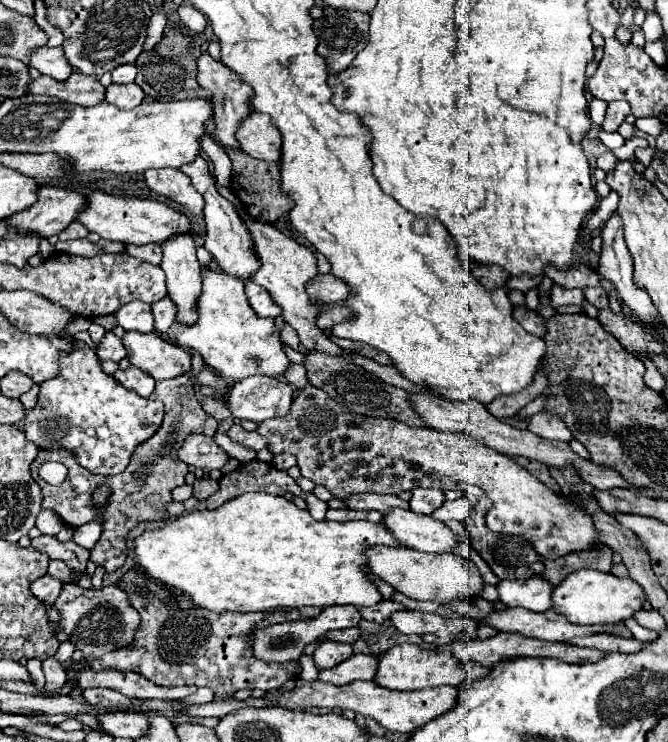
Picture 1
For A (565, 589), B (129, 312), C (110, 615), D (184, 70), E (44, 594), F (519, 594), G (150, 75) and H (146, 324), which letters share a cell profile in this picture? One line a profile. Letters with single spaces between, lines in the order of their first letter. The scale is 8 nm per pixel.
A
B H
C
D G
E
F

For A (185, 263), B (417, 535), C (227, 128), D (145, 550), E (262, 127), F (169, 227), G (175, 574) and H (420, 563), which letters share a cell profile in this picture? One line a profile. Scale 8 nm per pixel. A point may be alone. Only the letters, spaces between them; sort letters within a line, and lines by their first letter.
A
B
C
D G
E
F
H

